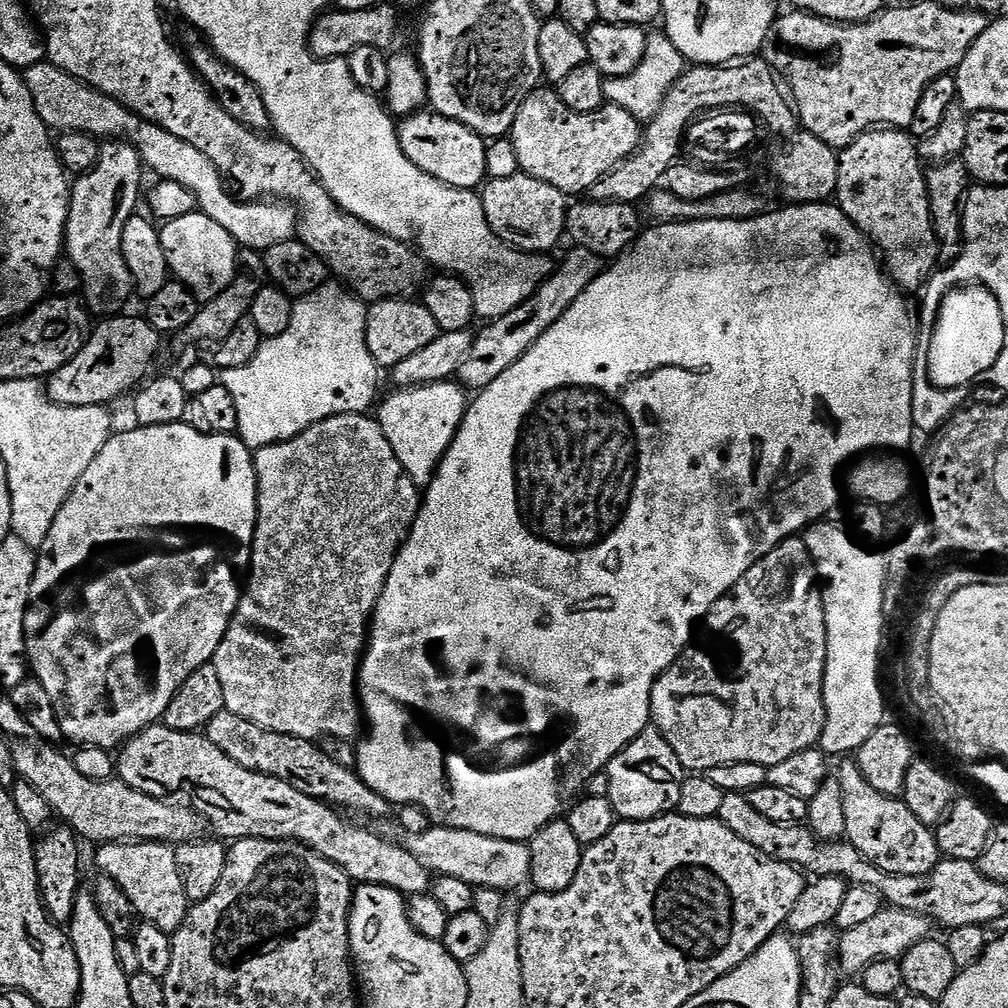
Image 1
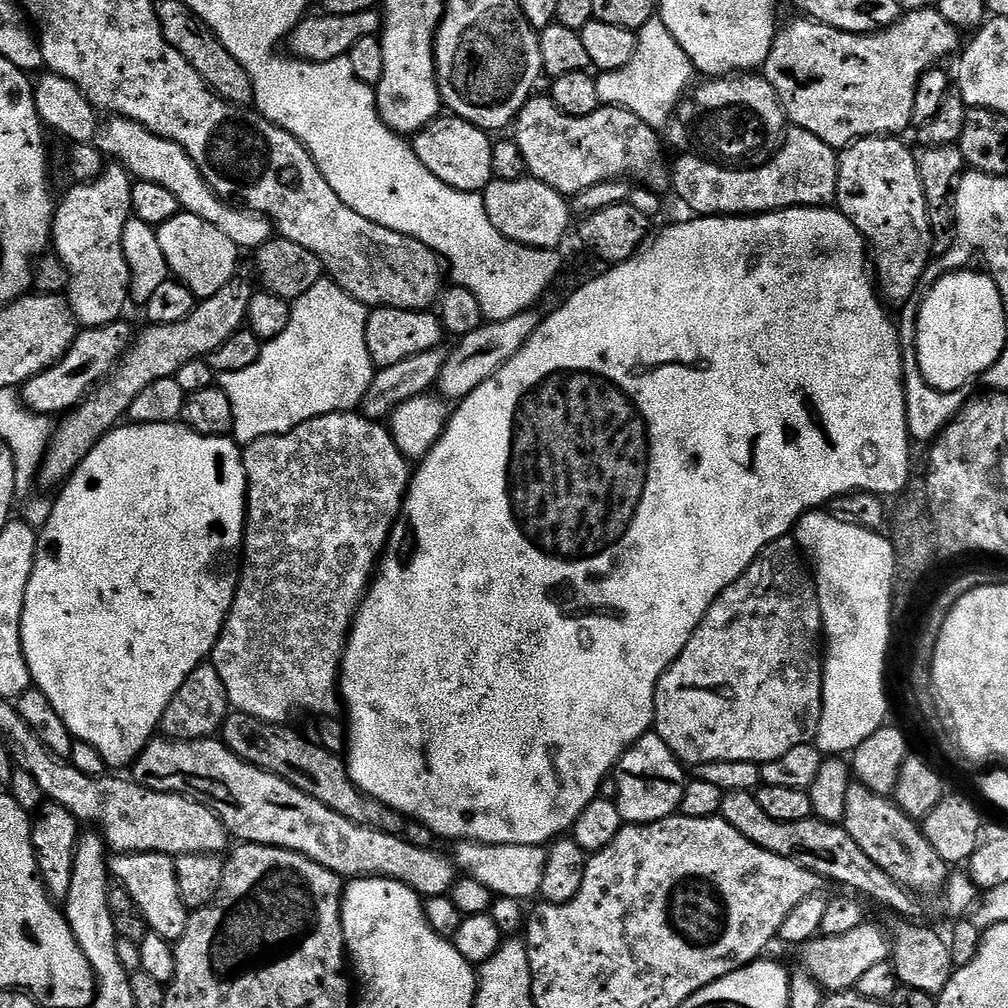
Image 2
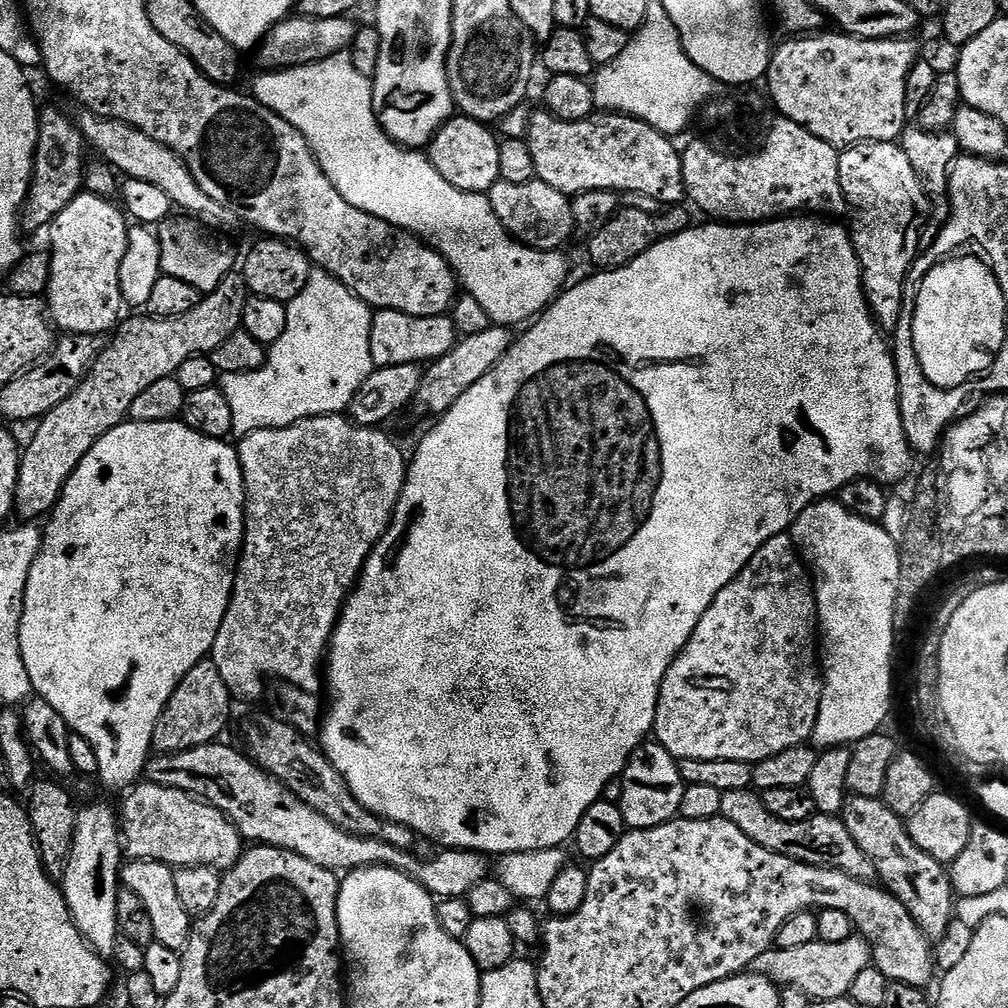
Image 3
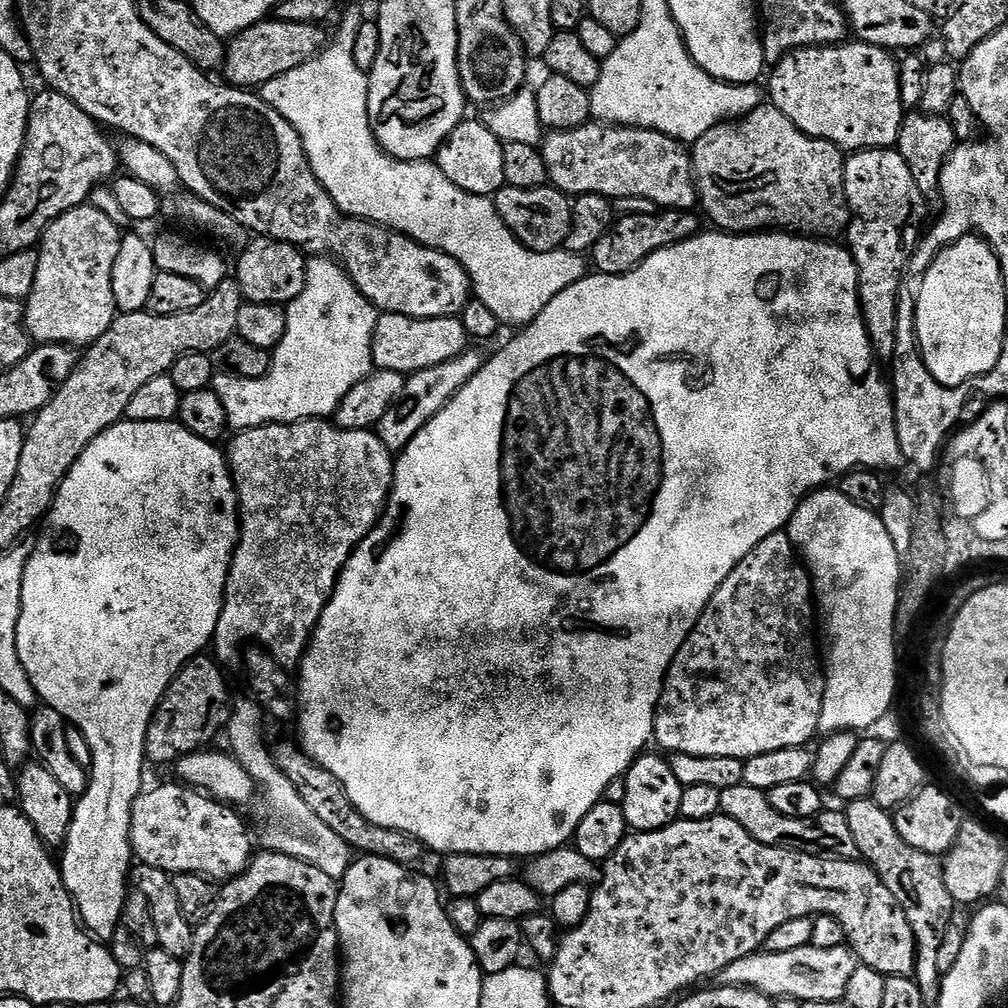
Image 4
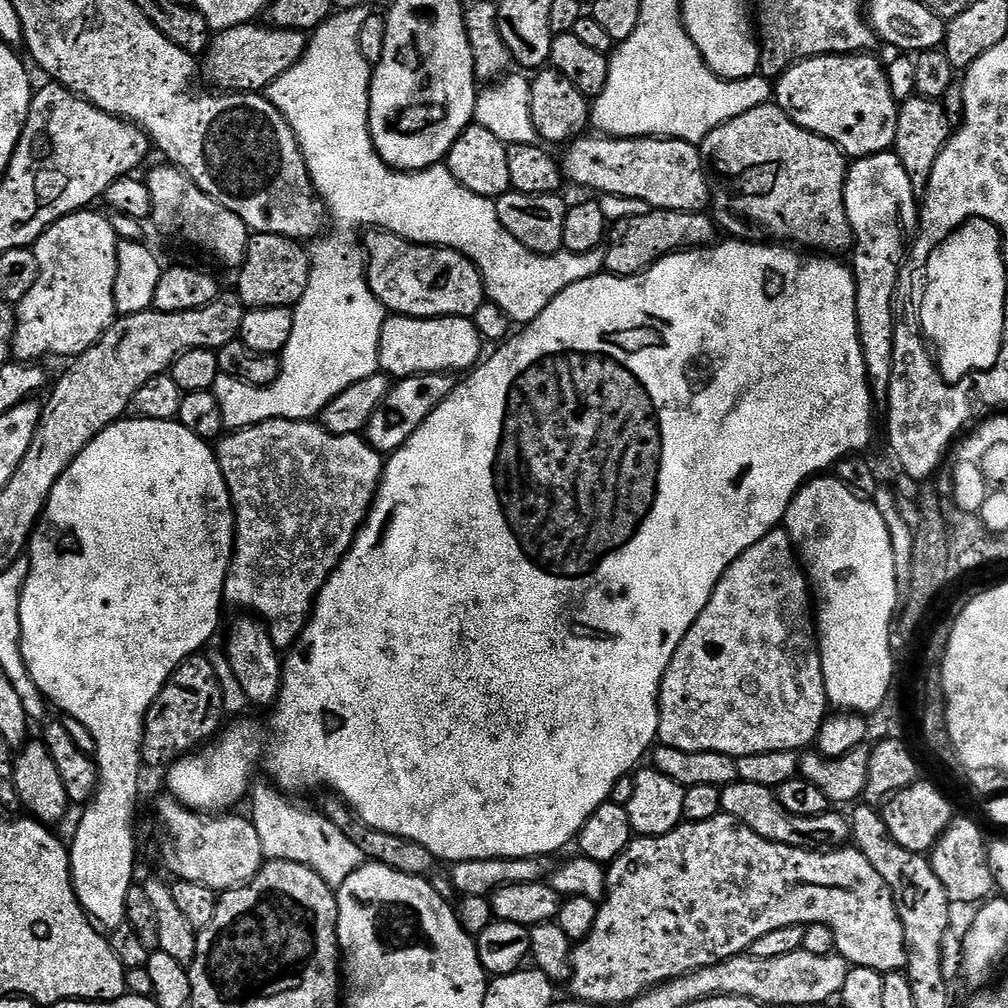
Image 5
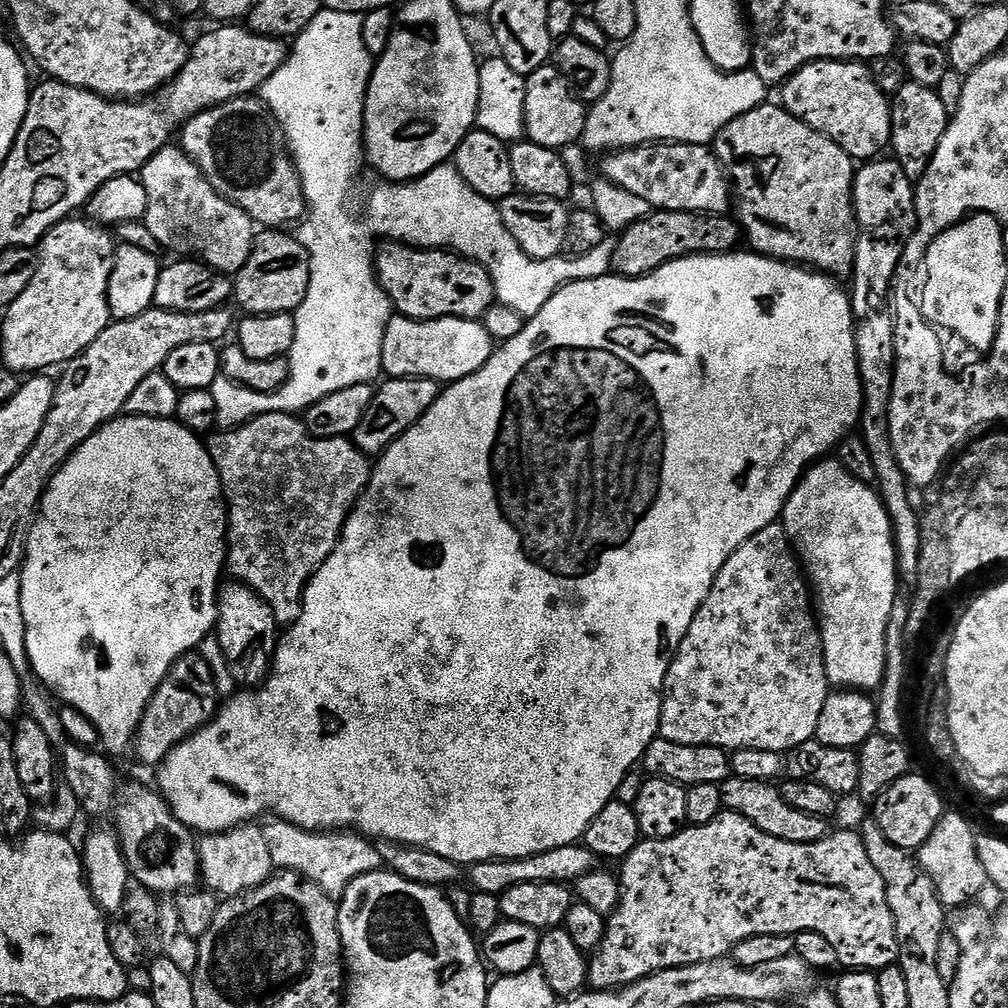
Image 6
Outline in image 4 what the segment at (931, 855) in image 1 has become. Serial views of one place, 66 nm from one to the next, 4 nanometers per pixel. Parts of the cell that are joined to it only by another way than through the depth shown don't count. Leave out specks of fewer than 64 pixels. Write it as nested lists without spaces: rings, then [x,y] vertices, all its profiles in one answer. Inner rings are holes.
[[[872,799],[849,800],[843,809],[846,823],[850,826],[850,835],[854,837],[854,846],[858,846],[863,863],[873,868],[886,882],[886,890],[898,898],[898,906],[910,922],[916,939],[916,970],[914,979],[918,990],[922,990],[925,1005],[934,1006],[940,997],[942,973],[938,970],[938,949],[942,946],[942,934],[954,922],[952,908],[954,901],[950,890],[946,890],[943,863],[922,850],[914,850],[898,834],[898,826],[892,821],[893,813],[889,809],[875,804]]]

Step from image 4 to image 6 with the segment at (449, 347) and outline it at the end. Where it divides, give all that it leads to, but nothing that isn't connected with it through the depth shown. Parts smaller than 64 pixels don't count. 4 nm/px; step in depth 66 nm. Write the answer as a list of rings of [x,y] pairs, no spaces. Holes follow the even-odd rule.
[[[393,315],[384,327],[382,338],[382,372],[385,377],[410,376],[414,380],[435,380],[441,386],[466,378],[492,357],[494,341],[480,320],[463,320],[447,316],[437,320],[412,320]]]

